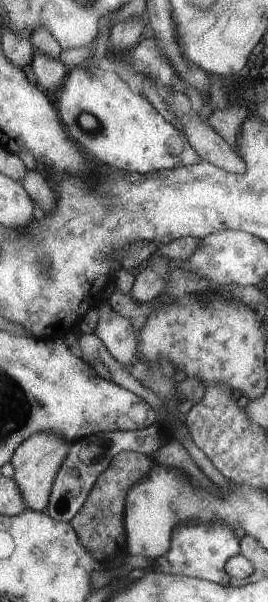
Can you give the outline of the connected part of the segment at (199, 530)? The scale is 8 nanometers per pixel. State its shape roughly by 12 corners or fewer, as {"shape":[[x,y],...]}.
{"shape":[[215,521],[174,529],[153,572],[227,586],[241,540]]}

